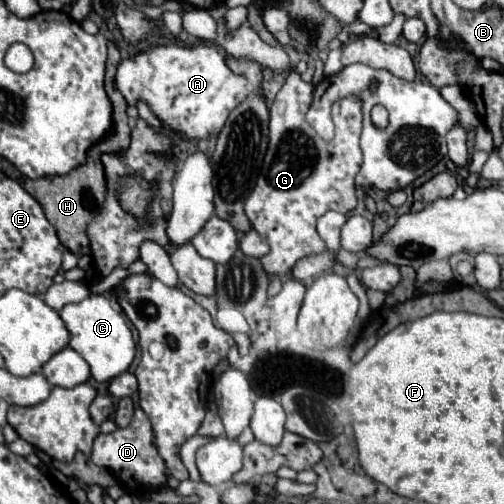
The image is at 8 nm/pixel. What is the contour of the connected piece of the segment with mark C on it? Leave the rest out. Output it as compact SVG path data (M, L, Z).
M90 295L80 303L70 303L60 309L60 317L64 319L70 331L70 347L78 351L90 365L92 377L100 383L110 381L124 373L134 357L136 357L136 343L132 337L132 329L126 323L124 315L112 307L112 303L104 295Z

